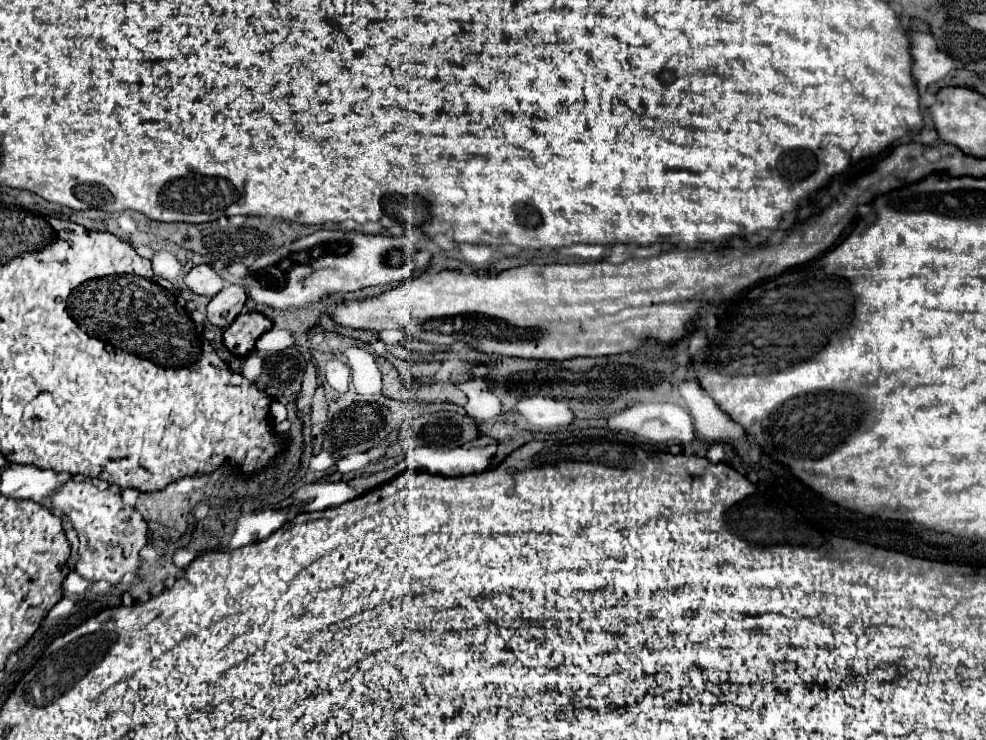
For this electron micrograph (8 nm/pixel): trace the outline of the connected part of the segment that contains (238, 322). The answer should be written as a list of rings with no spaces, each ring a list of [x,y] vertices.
[[[259,312],[241,314],[223,332],[223,344],[231,354],[243,358],[255,348],[257,338],[263,332],[267,332],[269,328],[271,328],[271,320],[267,320],[267,316],[263,316]]]

